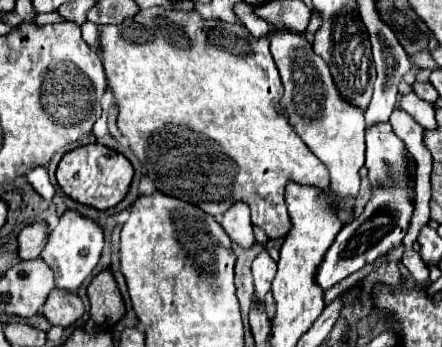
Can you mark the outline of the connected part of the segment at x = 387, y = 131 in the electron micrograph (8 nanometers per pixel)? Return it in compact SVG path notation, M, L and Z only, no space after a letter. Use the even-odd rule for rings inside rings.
M388 121L374 123L366 129L366 167L370 171L368 179L372 183L372 199L368 201L360 217L356 217L352 223L340 229L334 243L326 251L326 257L318 265L314 277L320 289L326 291L334 287L344 277L352 275L368 263L374 263L380 255L388 253L390 249L402 243L412 217L412 193L410 193L412 179L410 173L406 173L406 157L408 157L406 153L408 151L402 139L392 131ZM394 197L400 197L400 201Z

